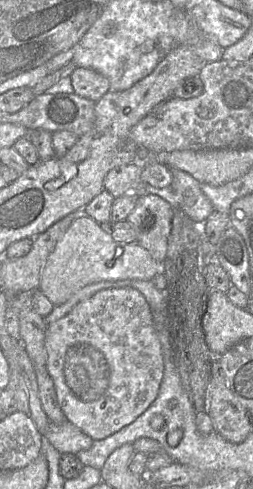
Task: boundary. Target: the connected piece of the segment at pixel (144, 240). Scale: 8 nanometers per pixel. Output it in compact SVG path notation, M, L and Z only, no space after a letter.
M143 194L126 219L134 227L138 243L158 262L166 260L173 215L174 208L163 198Z

